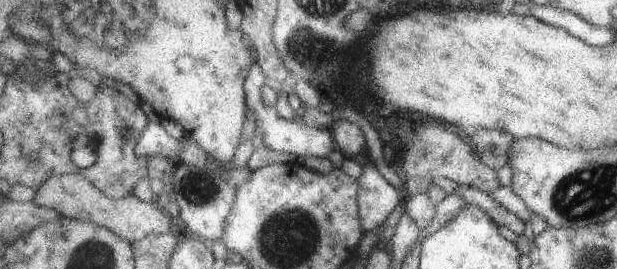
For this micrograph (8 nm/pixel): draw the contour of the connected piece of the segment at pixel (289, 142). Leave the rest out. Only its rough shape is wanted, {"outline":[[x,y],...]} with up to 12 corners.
{"outline":[[256,63],[245,78],[247,114],[264,145],[302,157],[336,150],[331,128],[278,116],[262,102],[267,76]]}

